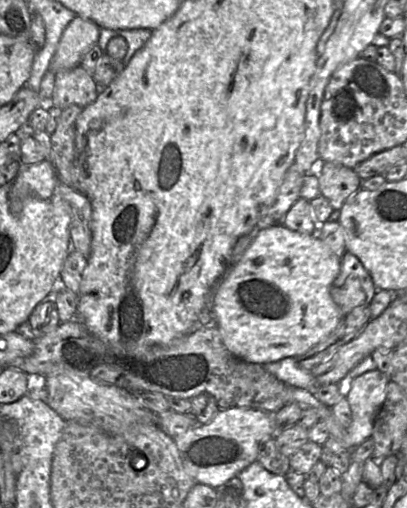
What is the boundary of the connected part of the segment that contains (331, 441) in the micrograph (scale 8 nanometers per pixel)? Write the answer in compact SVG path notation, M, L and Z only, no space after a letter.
M379 369L365 372L352 380L346 396L352 411L352 423L346 429L341 443L331 436L326 441L325 446L333 454L352 450L371 438L375 419L387 395L389 381L389 377Z

